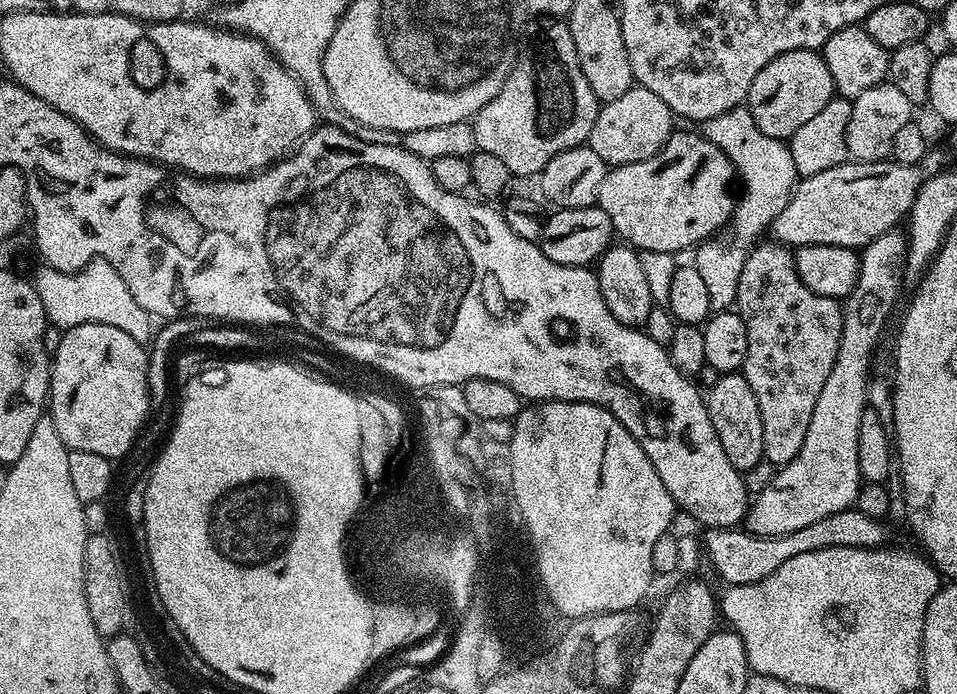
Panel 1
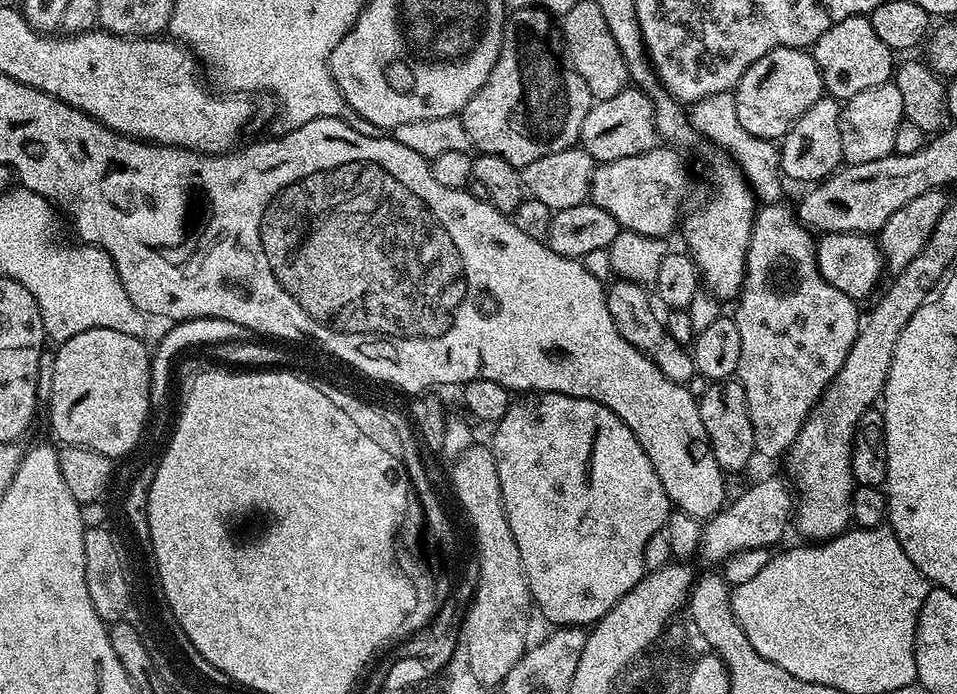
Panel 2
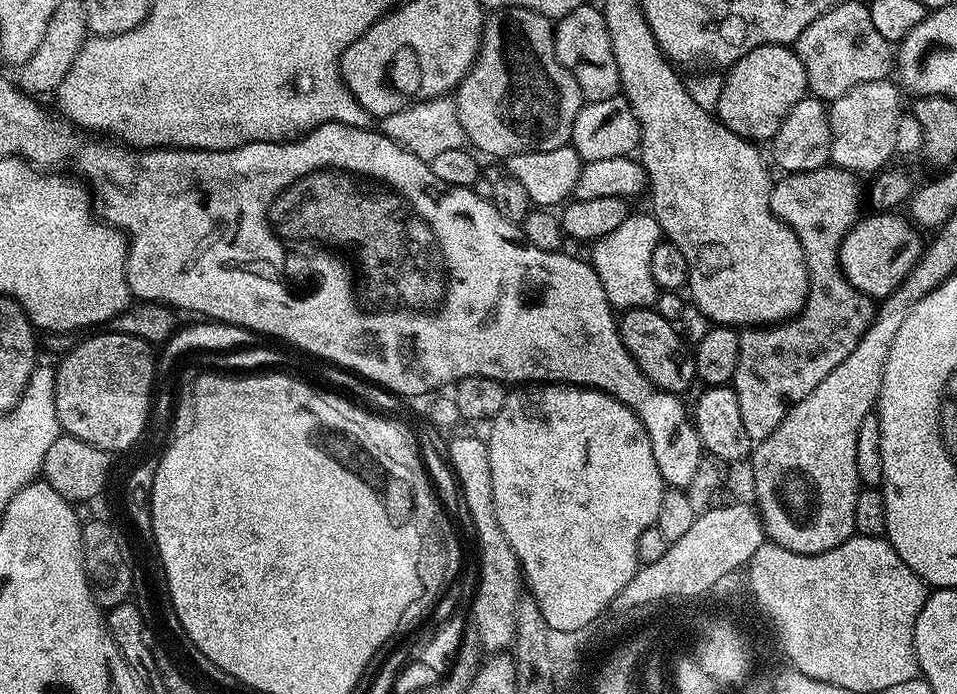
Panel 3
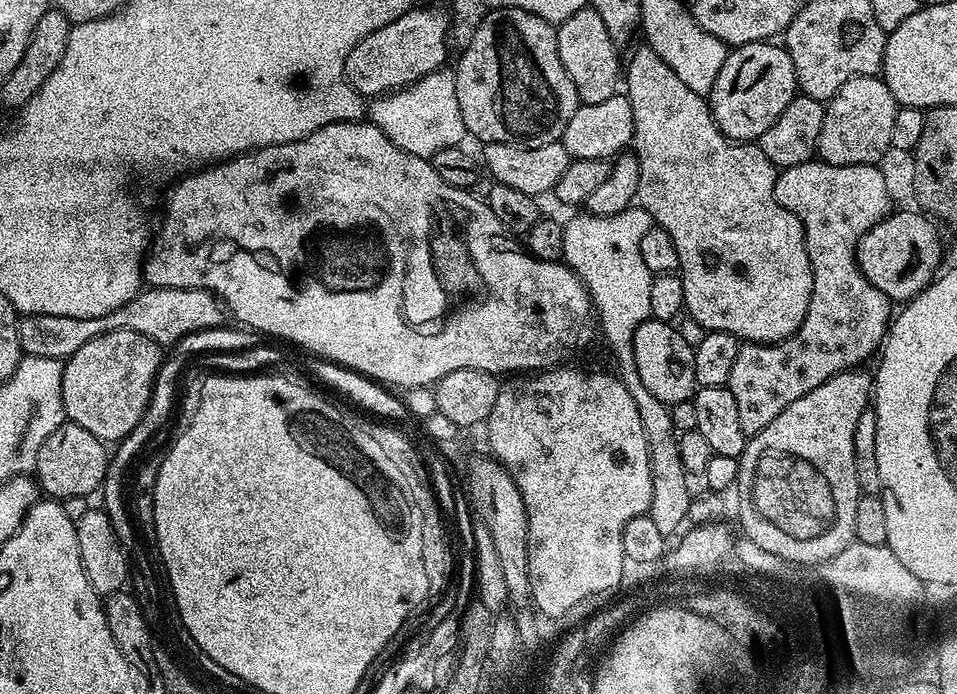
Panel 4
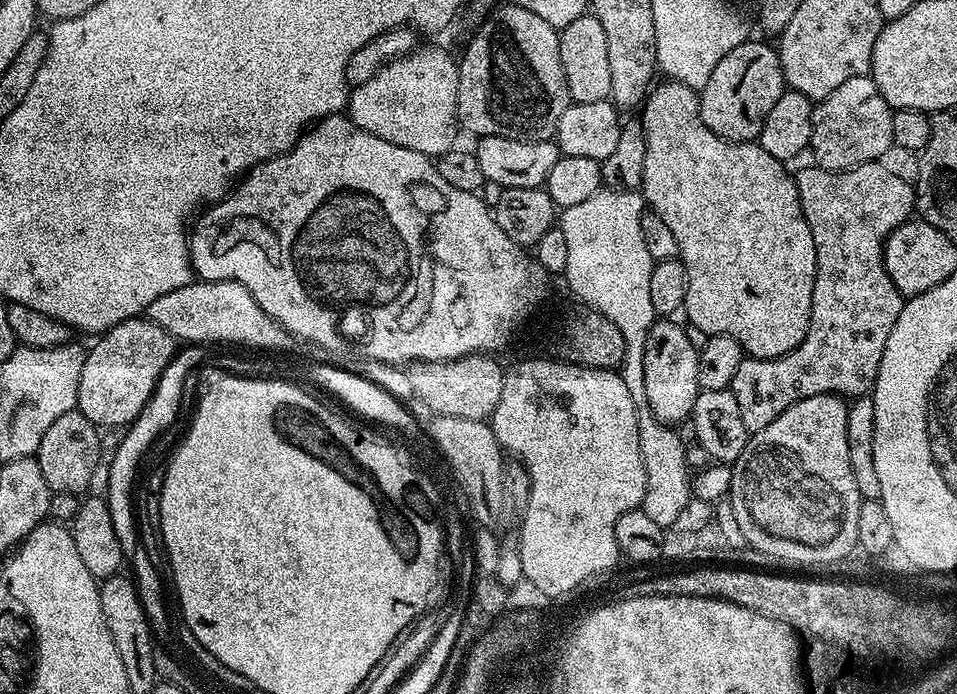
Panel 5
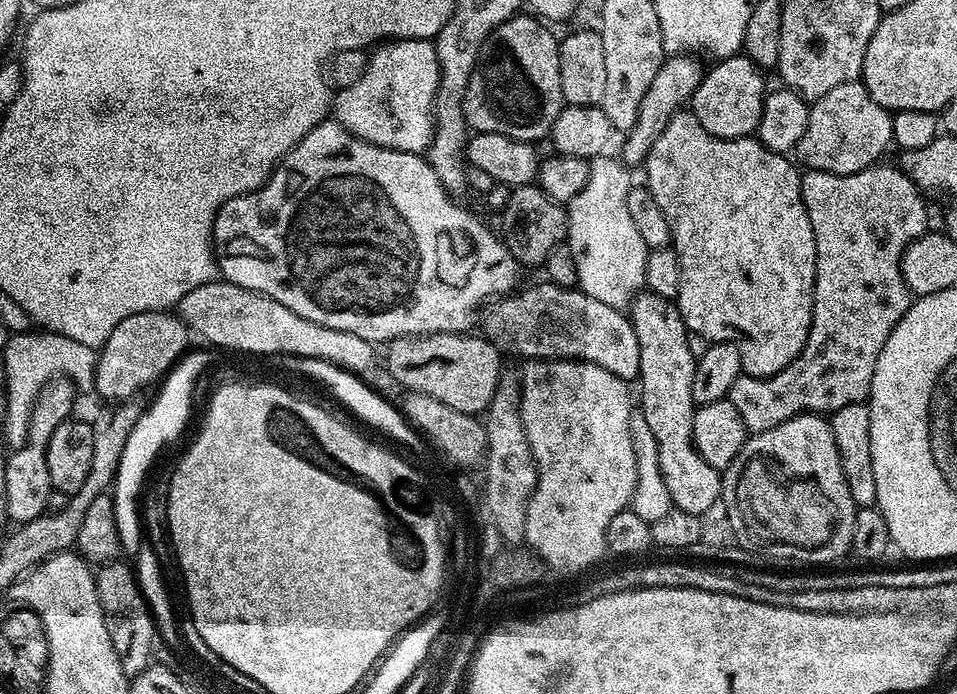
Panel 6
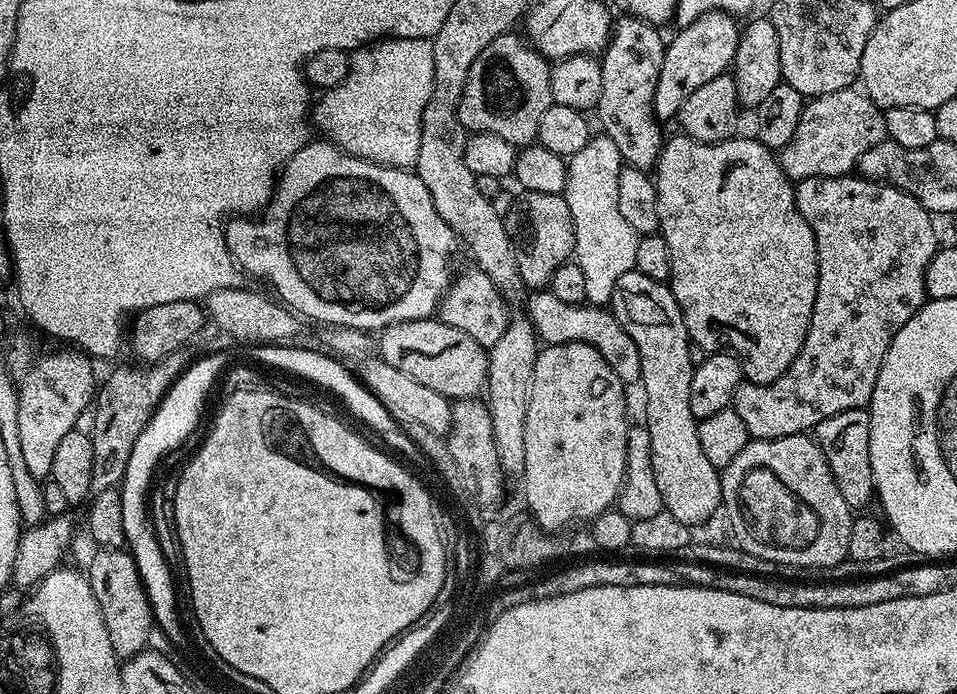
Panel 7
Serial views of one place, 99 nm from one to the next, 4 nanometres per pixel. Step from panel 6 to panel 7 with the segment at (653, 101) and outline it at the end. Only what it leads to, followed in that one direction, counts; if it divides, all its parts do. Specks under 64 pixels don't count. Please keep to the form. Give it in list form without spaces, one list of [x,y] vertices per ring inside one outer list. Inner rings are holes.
[[[707,12],[702,14],[702,18],[683,25],[679,29],[680,33],[673,40],[667,41],[662,70],[658,74],[655,100],[652,103],[657,121],[675,121],[694,90],[706,86],[710,78],[723,76],[731,69],[732,59],[738,50],[740,30],[737,17],[731,16],[729,12]]]

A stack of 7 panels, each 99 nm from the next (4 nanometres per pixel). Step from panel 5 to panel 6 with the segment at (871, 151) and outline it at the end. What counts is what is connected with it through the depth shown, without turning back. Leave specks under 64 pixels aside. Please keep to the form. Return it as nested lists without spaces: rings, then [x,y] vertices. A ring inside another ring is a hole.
[[[863,83],[843,84],[809,107],[806,134],[802,134],[798,149],[799,163],[814,172],[854,174],[873,167],[891,144],[892,113],[874,102]]]

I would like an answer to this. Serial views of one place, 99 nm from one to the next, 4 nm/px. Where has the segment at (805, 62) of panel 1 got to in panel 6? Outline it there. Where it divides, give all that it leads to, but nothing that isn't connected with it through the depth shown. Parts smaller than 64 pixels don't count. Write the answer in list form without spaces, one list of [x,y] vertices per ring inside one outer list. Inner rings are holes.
[[[743,54],[727,56],[724,60],[715,61],[704,73],[698,90],[694,90],[690,101],[690,110],[702,122],[702,126],[710,134],[714,134],[723,140],[742,140],[751,137],[755,133],[762,118],[762,106],[766,87],[764,88],[765,73],[756,67],[756,63]]]

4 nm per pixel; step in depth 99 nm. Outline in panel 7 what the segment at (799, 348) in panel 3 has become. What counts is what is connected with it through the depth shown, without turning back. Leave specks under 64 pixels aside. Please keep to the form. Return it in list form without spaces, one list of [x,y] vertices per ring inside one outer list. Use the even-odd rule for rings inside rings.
[[[849,174],[806,178],[799,181],[795,189],[798,210],[814,234],[818,290],[806,342],[802,342],[798,358],[794,358],[774,382],[742,382],[738,390],[734,390],[732,409],[738,418],[742,418],[749,437],[754,440],[808,434],[816,429],[822,418],[834,418],[834,414],[842,414],[842,410],[868,407],[874,394],[874,382],[878,382],[878,370],[882,370],[882,358],[886,358],[894,334],[898,334],[898,330],[902,330],[926,303],[927,267],[938,247],[936,228],[932,225],[933,213],[927,212],[918,198],[894,186]]]

